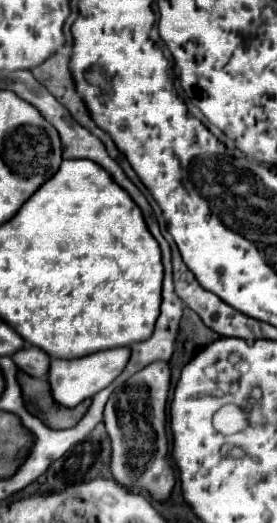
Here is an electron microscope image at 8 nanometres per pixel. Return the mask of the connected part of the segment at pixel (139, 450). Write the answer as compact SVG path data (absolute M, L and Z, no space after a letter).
M152 362L118 386L104 408L104 424L112 440L110 470L114 480L124 486L142 486L156 500L166 500L176 482L166 436L166 400L170 378L172 374L168 362Z

